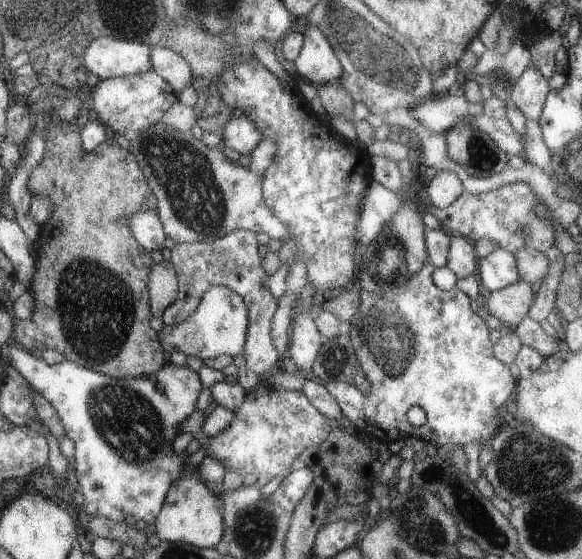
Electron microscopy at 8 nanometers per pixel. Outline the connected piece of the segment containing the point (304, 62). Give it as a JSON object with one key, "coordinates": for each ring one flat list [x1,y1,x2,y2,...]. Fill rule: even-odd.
{"coordinates":[[311,25,304,33,305,43,299,57,292,63,298,80,319,87,324,83,337,82,343,75,344,66,331,47,326,32]]}

